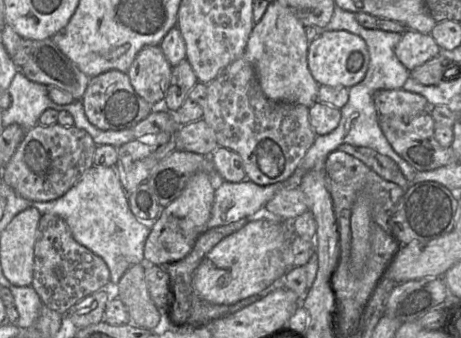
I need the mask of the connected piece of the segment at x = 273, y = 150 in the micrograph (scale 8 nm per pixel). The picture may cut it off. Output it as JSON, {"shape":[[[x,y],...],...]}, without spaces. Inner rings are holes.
{"shape":[[[244,56],[230,63],[207,85],[202,119],[214,131],[219,147],[239,154],[246,179],[260,186],[287,180],[317,136],[309,121],[309,108],[268,99],[252,64]]]}

